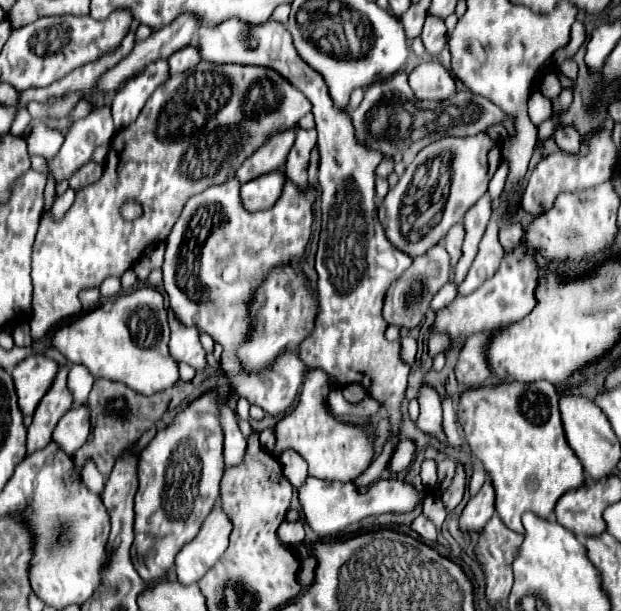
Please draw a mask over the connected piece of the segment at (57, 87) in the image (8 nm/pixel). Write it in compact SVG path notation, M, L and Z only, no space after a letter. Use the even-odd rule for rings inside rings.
M131 32L123 38L121 46L117 46L117 50L113 50L113 54L105 54L105 58L99 58L97 62L89 62L89 66L81 66L81 68L73 70L73 74L67 74L65 78L53 82L45 90L41 90L41 88L25 90L25 106L31 100L47 102L49 98L61 96L65 92L83 92L83 94L91 92L97 86L97 80L101 78L101 74L105 70L111 70L113 66L117 66L117 62L121 62L133 50L133 44L135 44L135 38Z

